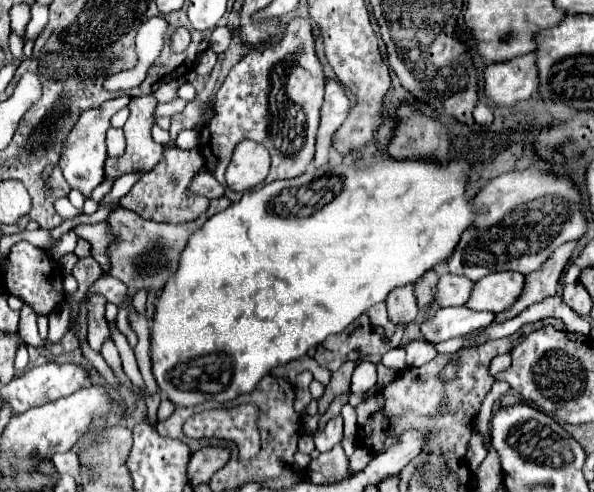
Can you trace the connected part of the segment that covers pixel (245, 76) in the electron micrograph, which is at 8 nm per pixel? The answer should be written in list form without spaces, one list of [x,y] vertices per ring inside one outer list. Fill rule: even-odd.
[[[300,16],[292,18],[286,24],[286,32],[278,42],[252,48],[236,66],[232,66],[224,84],[216,92],[216,114],[210,124],[200,130],[200,150],[206,166],[224,186],[226,196],[232,202],[238,202],[242,198],[242,192],[230,190],[224,174],[232,160],[234,148],[242,140],[254,140],[270,152],[272,166],[266,182],[294,178],[306,170],[314,158],[316,130],[324,102],[324,80],[326,76],[316,56],[316,42],[310,20]],[[282,90],[288,98],[282,98]],[[206,132],[210,134],[208,144]]]

